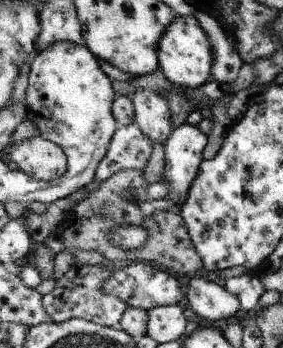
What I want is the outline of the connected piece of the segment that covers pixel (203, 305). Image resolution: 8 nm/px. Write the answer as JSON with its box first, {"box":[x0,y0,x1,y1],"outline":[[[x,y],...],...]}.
{"box":[185,277,241,325],"outline":[[[192,277],[185,295],[188,305],[209,325],[216,325],[234,317],[241,309],[241,301],[225,287],[203,277]]]}

